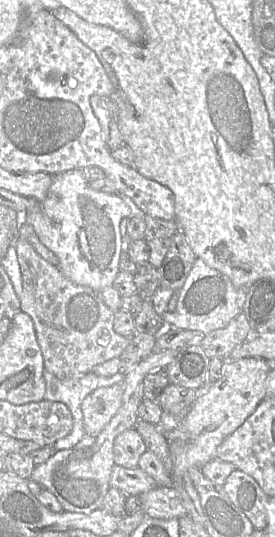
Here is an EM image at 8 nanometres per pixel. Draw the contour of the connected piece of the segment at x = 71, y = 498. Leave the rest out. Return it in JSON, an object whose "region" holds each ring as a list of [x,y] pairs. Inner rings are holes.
{"region":[[[181,349],[154,351],[140,361],[124,378],[122,405],[116,415],[95,437],[92,445],[85,448],[72,448],[56,451],[45,463],[37,465],[31,480],[41,484],[52,492],[63,510],[78,513],[90,513],[101,507],[105,495],[110,489],[111,472],[115,465],[113,444],[115,438],[125,430],[135,428],[137,410],[143,398],[143,381],[147,374],[166,366],[177,356]]]}

